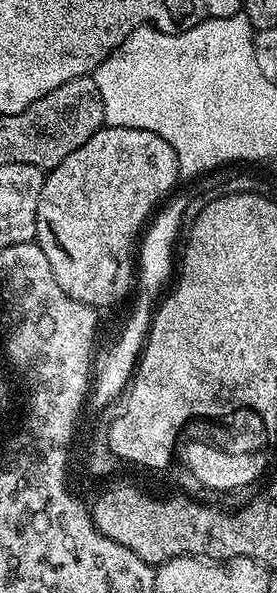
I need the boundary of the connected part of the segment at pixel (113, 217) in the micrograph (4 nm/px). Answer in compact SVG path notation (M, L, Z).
M100 128L74 154L51 169L44 177L42 198L38 198L35 243L50 261L58 286L70 298L97 310L118 303L129 291L128 296L134 288L134 249L138 237L154 209L176 188L176 180L180 179L174 146L150 130L133 128Z

